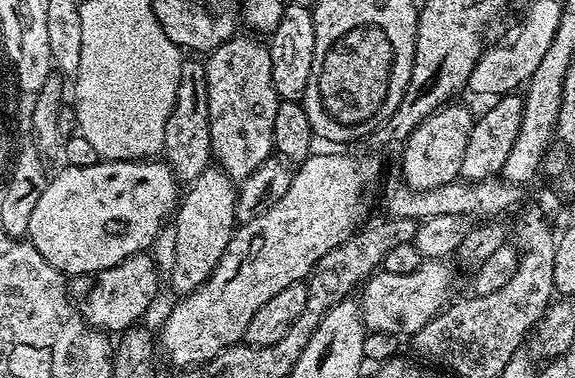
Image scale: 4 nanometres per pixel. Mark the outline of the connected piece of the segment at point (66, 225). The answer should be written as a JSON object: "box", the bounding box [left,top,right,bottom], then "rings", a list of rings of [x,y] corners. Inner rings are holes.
{"box":[26,159,180,275],"rings":[[[100,159],[92,167],[76,167],[75,165],[66,165],[58,174],[51,176],[44,187],[44,195],[40,195],[40,200],[32,211],[32,219],[28,219],[28,231],[26,237],[30,244],[52,263],[63,275],[70,273],[90,273],[97,275],[104,272],[108,267],[116,267],[126,257],[134,257],[137,253],[147,252],[153,246],[161,229],[173,218],[180,200],[180,182],[174,178],[174,173],[170,170],[169,165],[162,159],[147,159],[145,161],[107,161]]]}

